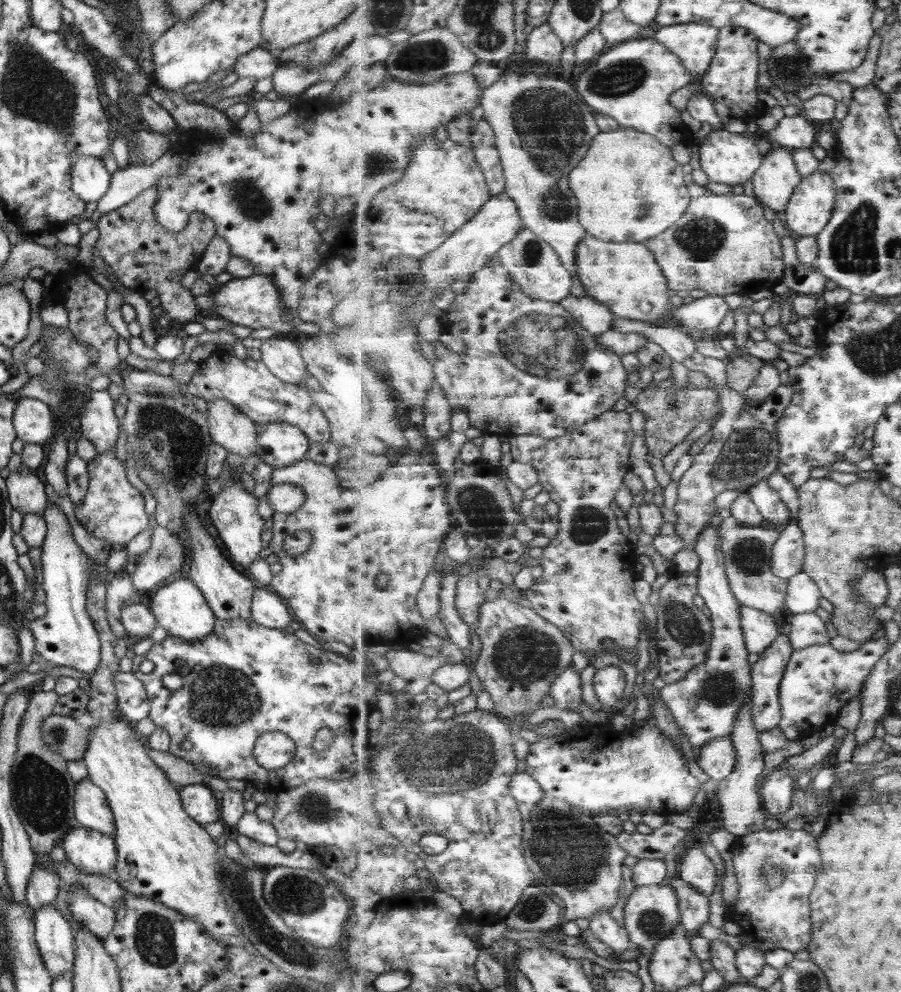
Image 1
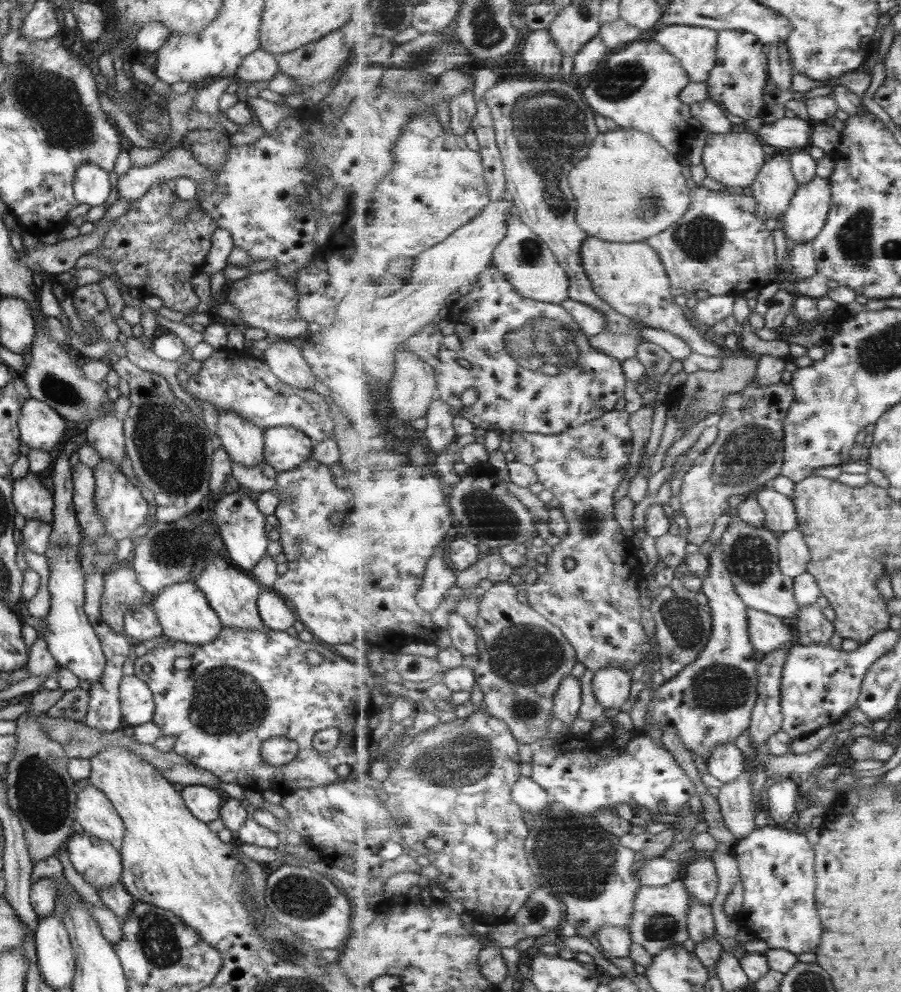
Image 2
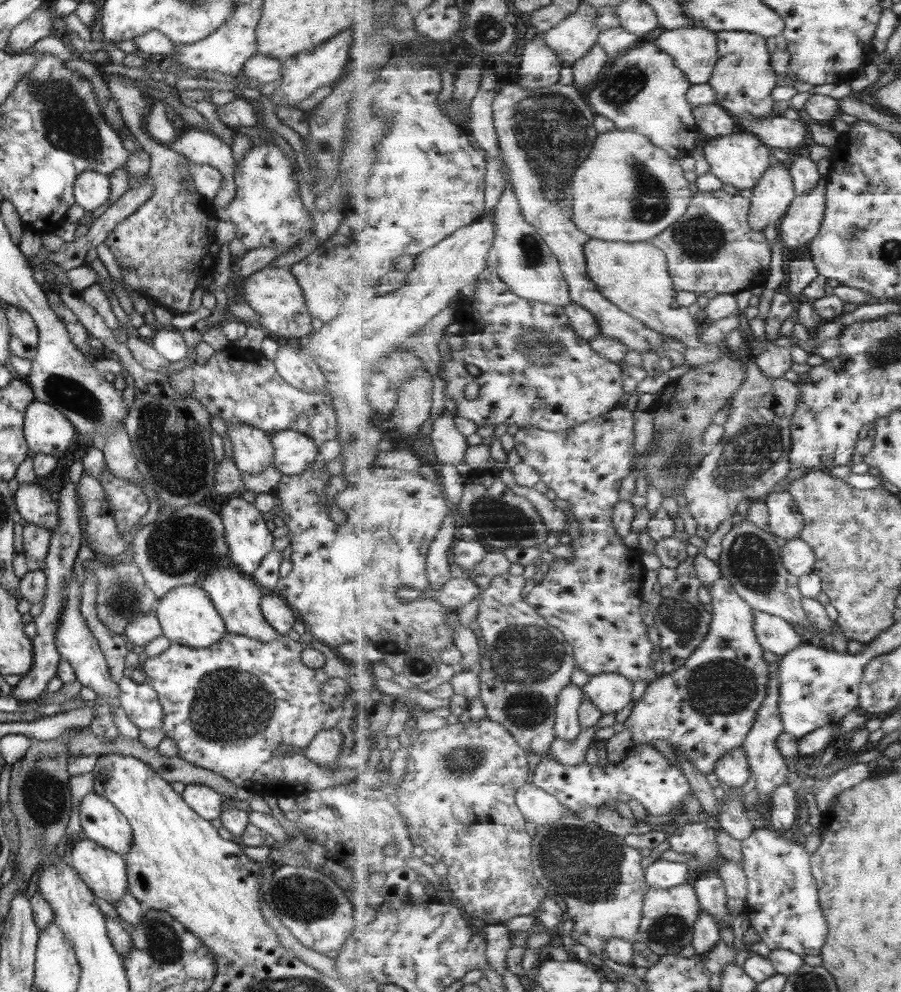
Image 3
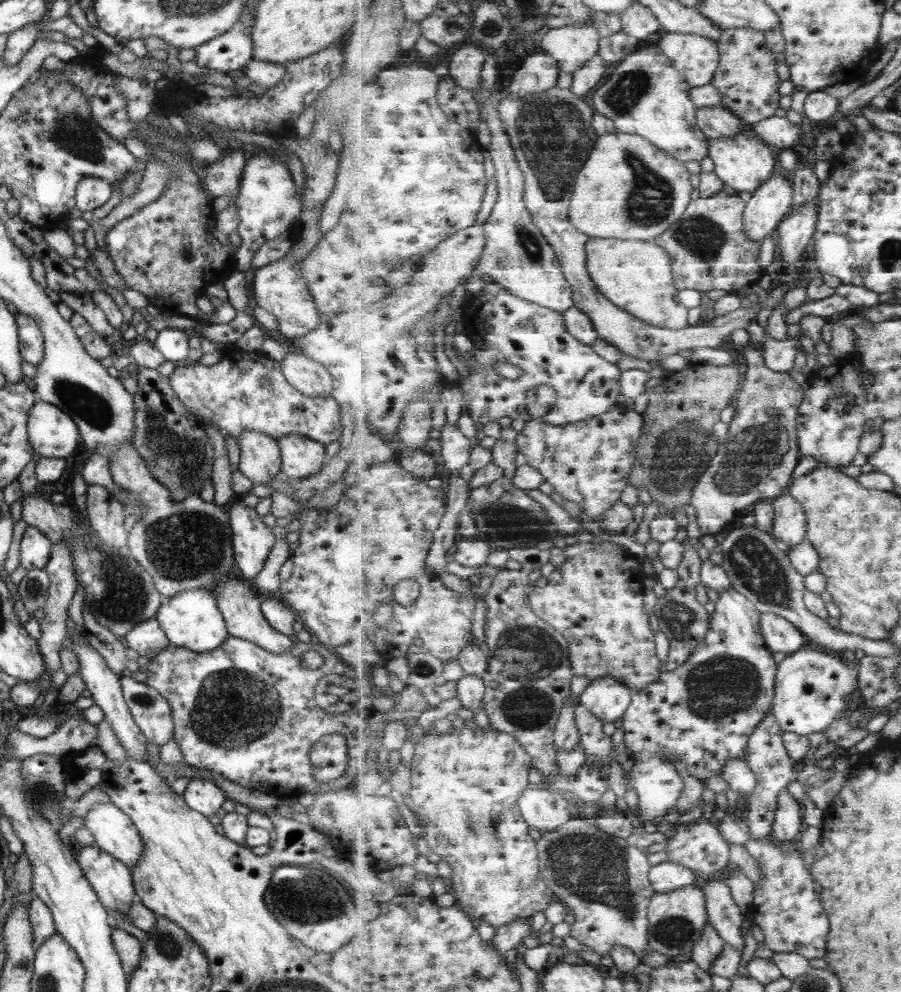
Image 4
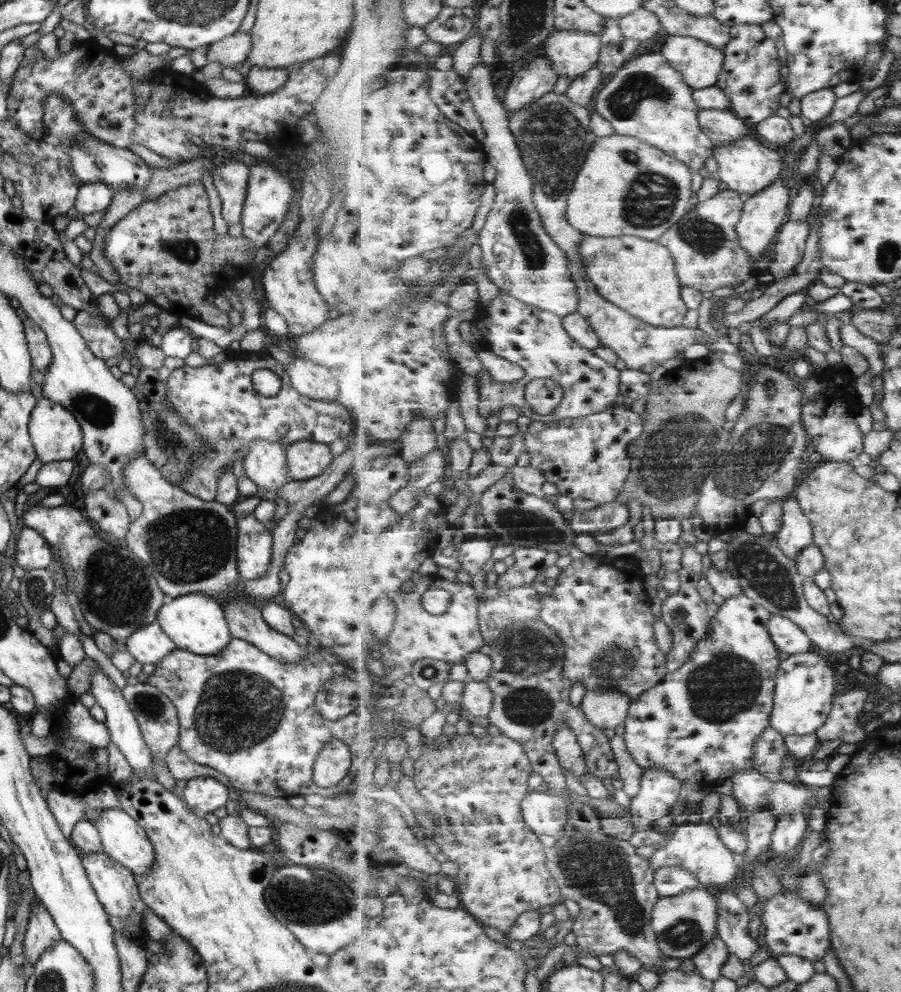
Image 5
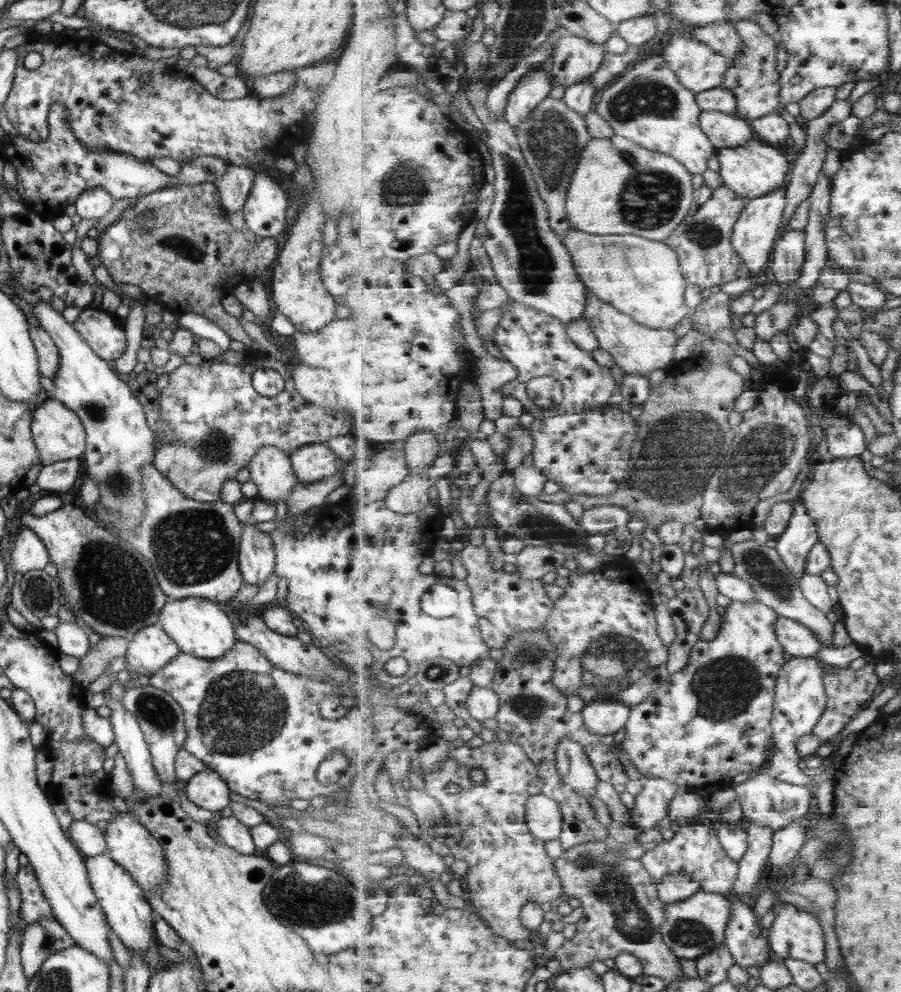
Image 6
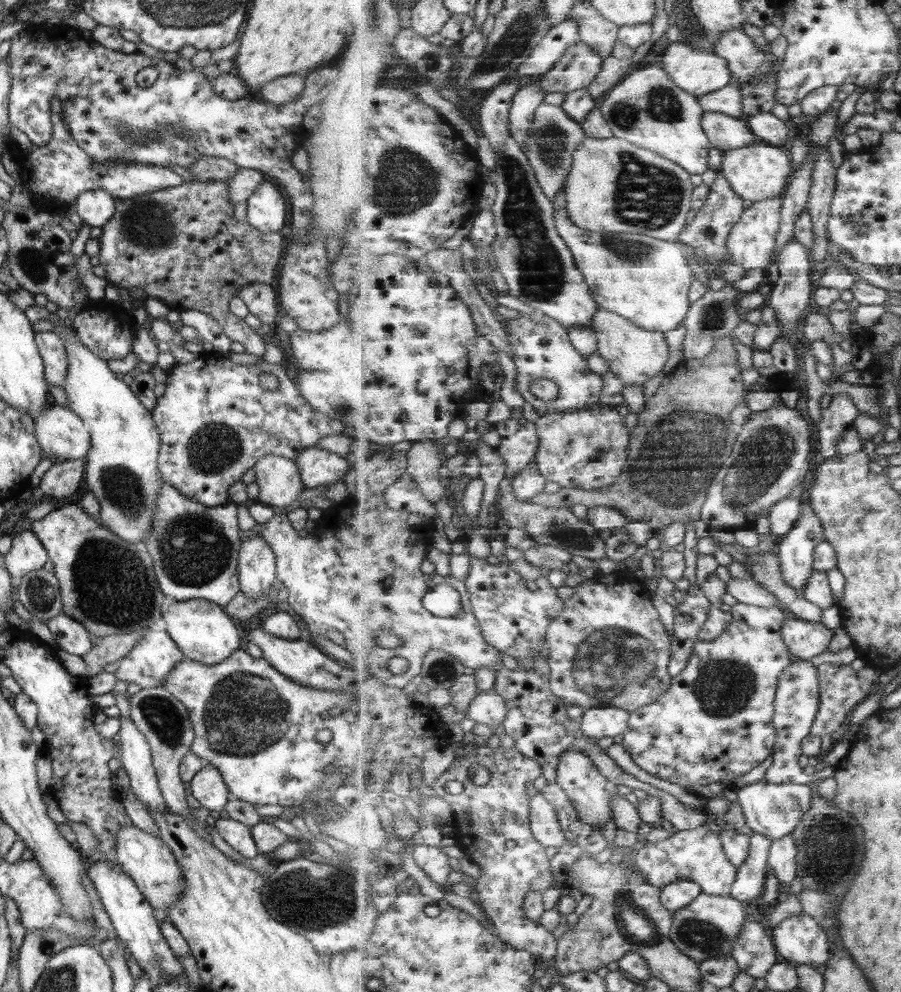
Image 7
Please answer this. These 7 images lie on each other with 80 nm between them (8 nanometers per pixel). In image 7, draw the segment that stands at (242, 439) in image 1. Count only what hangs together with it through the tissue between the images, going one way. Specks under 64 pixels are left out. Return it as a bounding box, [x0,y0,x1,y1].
[252,455,303,511]

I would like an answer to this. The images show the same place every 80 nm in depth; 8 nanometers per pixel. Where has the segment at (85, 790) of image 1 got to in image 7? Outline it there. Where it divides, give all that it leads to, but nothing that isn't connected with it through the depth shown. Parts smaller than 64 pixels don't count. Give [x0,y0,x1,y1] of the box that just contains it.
[114,826,182,922]

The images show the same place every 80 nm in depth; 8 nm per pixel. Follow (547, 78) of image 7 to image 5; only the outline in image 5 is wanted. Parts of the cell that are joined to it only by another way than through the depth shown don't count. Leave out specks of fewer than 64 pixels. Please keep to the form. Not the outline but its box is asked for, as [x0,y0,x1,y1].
[543,30,603,81]

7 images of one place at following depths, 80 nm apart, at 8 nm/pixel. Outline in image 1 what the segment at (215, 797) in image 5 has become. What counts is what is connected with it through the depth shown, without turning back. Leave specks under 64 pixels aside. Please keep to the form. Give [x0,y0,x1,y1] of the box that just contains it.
[178,784,220,827]

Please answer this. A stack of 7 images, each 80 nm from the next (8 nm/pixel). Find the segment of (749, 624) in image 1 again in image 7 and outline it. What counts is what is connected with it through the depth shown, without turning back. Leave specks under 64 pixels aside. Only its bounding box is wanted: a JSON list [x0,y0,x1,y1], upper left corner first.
[782,618,834,661]

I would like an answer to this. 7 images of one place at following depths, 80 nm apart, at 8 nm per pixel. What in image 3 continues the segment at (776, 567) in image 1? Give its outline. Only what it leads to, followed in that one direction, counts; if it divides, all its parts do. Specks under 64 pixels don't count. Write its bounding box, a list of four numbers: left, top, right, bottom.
[782,538,817,577]

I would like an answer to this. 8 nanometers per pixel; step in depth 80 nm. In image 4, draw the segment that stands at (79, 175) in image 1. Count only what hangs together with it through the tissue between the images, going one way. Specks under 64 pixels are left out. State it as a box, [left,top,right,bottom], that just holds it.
[74,175,111,216]

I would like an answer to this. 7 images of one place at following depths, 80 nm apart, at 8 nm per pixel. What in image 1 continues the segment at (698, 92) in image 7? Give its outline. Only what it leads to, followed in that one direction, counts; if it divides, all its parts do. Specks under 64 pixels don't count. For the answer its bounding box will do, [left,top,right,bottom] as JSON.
[654,23,719,81]

